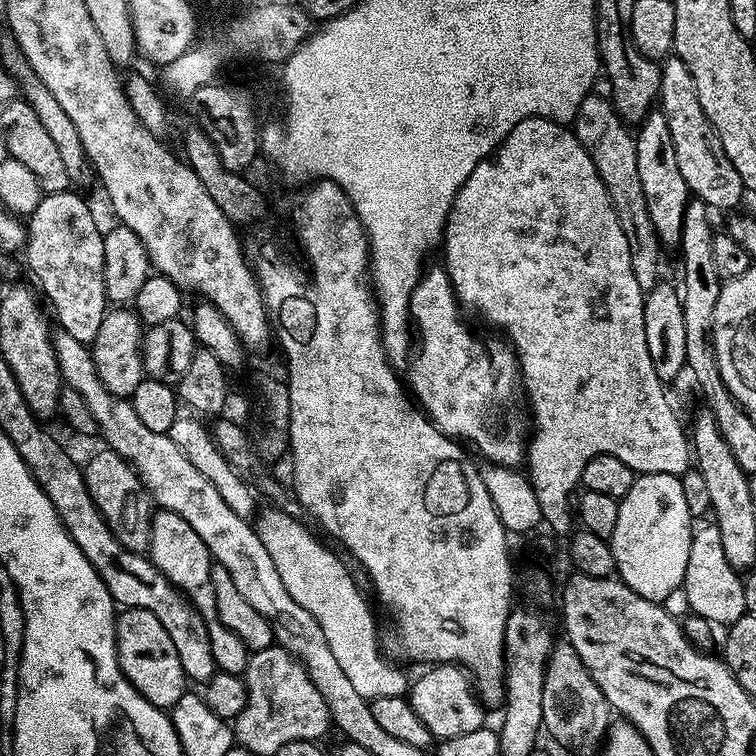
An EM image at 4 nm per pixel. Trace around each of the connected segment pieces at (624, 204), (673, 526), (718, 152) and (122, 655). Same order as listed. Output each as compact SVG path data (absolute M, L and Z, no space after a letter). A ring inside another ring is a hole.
M596 95L585 96L582 106L578 106L574 131L578 142L582 142L586 154L590 154L598 170L598 178L602 178L602 186L606 186L606 194L614 206L614 214L618 214L622 234L626 234L626 242L630 242L630 266L634 266L634 279L642 291L649 292L661 279L662 245L654 230L654 222L650 222L650 210L646 210L642 182L638 179L636 141L629 125L625 124L616 113L616 107L612 105L611 99L604 97L603 100Z
M665 472L637 475L634 486L620 501L618 526L614 526L610 541L619 579L642 598L663 601L663 596L685 583L693 535L694 517L686 506L680 477Z
M675 54L669 55L660 64L658 108L666 114L666 122L670 125L670 138L674 138L678 167L682 178L686 178L689 193L712 210L739 209L740 199L746 196L742 178L738 170L734 170L734 162L726 158L726 150L714 126L710 126L706 118L706 110L702 110L702 102L698 102L698 90L694 90L694 78L690 78L690 70L686 70L686 62L682 62Z
M125 608L117 615L116 653L122 674L155 708L172 709L174 702L178 702L189 687L188 676L182 670L182 658L178 658L170 634L166 634L162 622L158 622L150 610Z

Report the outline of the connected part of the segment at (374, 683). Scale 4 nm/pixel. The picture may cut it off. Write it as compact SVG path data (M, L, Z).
M271 506L265 509L254 520L258 538L262 538L262 546L266 546L266 551L270 553L274 570L278 570L290 598L294 598L298 606L310 610L318 626L322 626L330 651L338 666L342 666L346 678L350 678L354 690L368 700L379 696L404 696L410 687L409 677L404 677L400 669L403 667L393 663L382 651L372 608L364 601L355 578L348 576L347 566L327 548L327 543L320 544L321 537L315 531L312 533L306 525L299 524L301 521L297 517Z

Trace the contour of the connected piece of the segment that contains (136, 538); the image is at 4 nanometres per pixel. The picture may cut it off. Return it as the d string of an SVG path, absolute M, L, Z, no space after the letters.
M104 446L101 449L101 452L96 452L89 458L88 464L83 465L84 481L90 490L90 498L94 498L102 518L110 526L110 530L116 533L116 541L122 547L131 552L147 553L152 537L154 501L131 464L111 448Z

